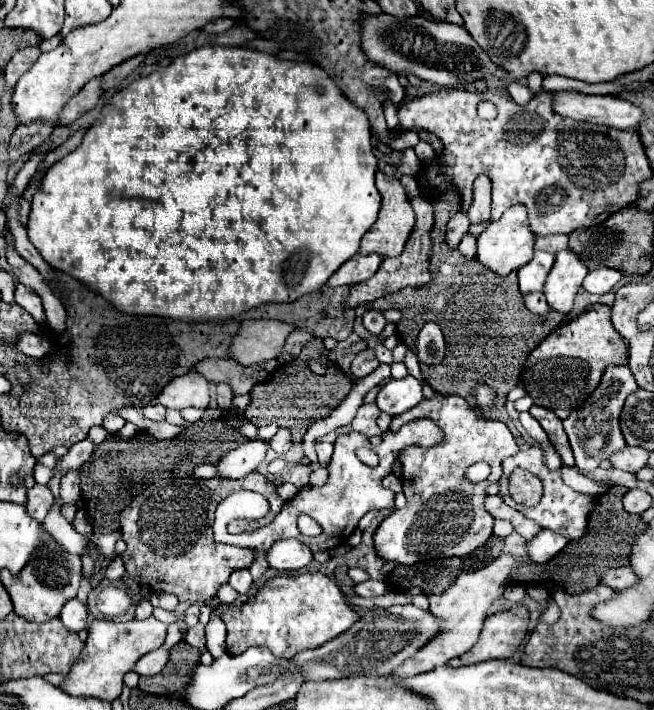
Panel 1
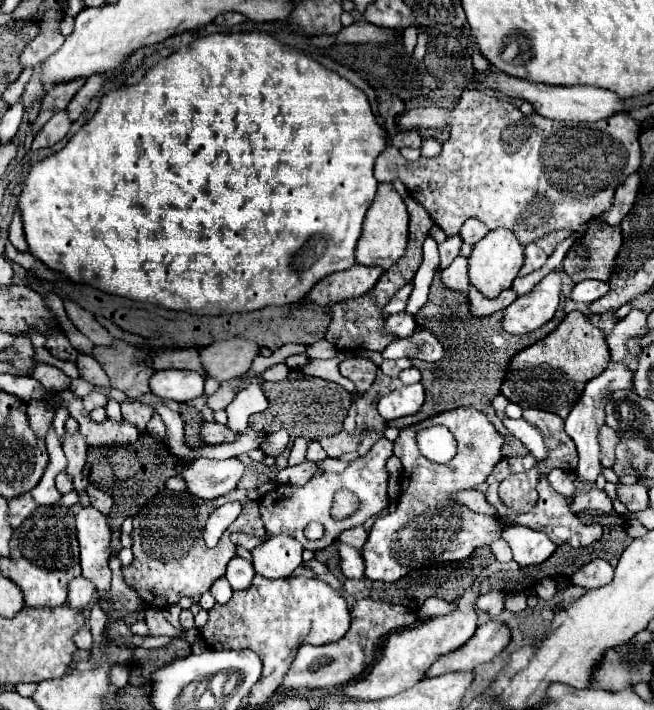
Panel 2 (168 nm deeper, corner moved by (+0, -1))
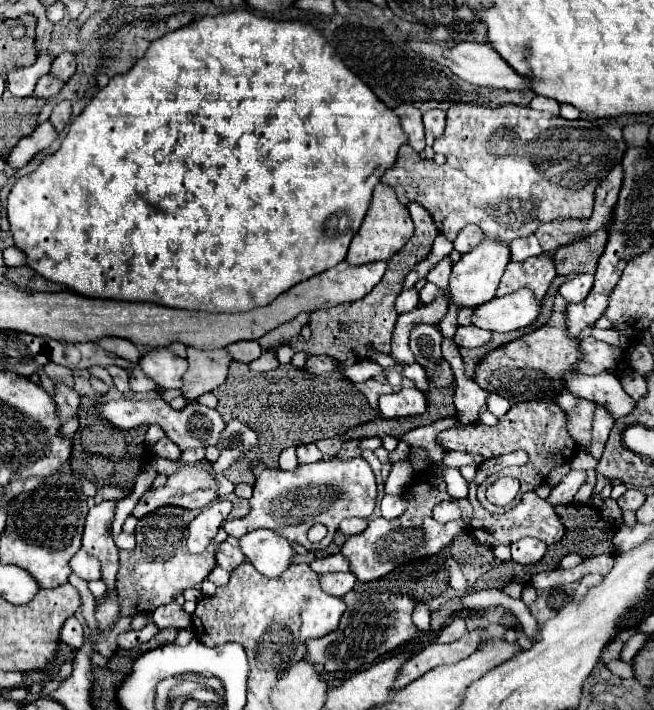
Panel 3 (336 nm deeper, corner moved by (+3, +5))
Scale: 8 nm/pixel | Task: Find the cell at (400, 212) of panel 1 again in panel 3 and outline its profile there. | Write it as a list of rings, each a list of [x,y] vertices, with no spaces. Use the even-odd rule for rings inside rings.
[[[377,184],[375,192],[373,192],[371,208],[369,208],[359,232],[351,240],[351,246],[349,246],[345,260],[349,264],[355,264],[355,266],[369,264],[375,260],[389,260],[395,252],[401,250],[401,246],[411,238],[411,234],[413,234],[413,222],[411,222],[409,210],[397,200],[395,190],[391,186]]]

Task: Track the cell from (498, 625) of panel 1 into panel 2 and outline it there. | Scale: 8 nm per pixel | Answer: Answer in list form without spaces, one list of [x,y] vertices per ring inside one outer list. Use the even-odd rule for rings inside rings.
[[[488,620],[476,630],[476,634],[468,640],[468,644],[464,644],[456,652],[440,656],[430,666],[426,676],[442,676],[448,672],[474,670],[476,666],[490,662],[494,656],[498,656],[508,646],[510,638],[512,632],[508,624],[502,624],[498,620]]]

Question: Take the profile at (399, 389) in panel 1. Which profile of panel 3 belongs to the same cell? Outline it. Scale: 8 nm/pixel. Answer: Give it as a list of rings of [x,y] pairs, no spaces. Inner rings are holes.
[[[401,388],[395,394],[381,396],[379,410],[383,418],[405,418],[423,414],[423,410],[427,410],[427,404],[425,396],[417,388]]]

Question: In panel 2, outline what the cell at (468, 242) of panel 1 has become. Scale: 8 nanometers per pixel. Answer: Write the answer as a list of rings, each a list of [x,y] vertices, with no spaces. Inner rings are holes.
[[[458,256],[446,270],[442,270],[442,282],[444,286],[452,290],[462,290],[464,294],[468,292],[468,258]]]

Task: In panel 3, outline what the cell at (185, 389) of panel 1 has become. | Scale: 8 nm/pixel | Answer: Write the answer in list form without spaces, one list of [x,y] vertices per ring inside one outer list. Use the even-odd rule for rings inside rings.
[[[167,348],[147,352],[141,358],[139,366],[163,390],[165,388],[179,388],[181,386],[181,378],[183,378],[183,374],[187,370],[187,362],[183,358],[179,358],[179,356],[175,356]]]

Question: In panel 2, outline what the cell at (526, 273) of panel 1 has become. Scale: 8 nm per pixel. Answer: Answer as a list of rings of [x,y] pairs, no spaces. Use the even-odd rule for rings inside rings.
[[[528,244],[524,248],[524,256],[526,256],[526,260],[524,260],[524,266],[520,270],[520,276],[528,276],[530,272],[540,270],[546,264],[546,260],[548,260],[548,256],[544,254],[544,250],[538,248],[536,244]]]

